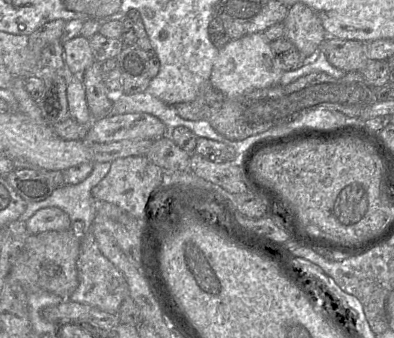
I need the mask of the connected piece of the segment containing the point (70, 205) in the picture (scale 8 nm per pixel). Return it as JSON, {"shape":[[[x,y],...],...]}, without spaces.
{"shape":[[[111,162],[94,163],[85,180],[78,184],[59,186],[44,200],[27,203],[25,211],[17,220],[27,221],[42,208],[58,207],[68,214],[71,230],[82,239],[85,233],[91,231],[96,217],[97,200],[92,196],[92,189],[108,174],[110,167]]]}

